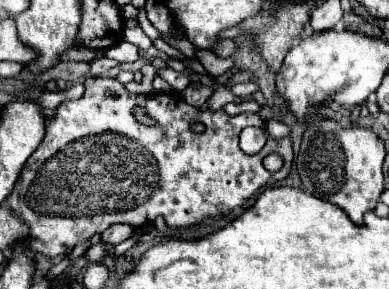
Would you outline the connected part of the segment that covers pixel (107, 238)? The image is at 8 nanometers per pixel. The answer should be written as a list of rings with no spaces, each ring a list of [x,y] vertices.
[[[114,224],[110,226],[108,230],[104,230],[102,234],[102,242],[104,244],[112,244],[112,246],[118,246],[120,242],[124,242],[126,238],[132,236],[132,226],[130,224]]]

